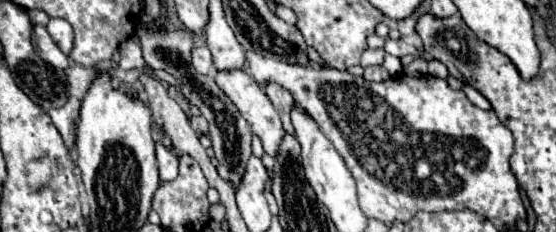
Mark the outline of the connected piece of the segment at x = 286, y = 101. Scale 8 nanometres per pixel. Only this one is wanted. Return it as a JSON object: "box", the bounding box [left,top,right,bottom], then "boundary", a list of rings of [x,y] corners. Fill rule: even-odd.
{"box":[265,81,293,135],"boundary":[[[269,81],[269,85],[265,85],[265,93],[267,93],[267,97],[271,99],[273,107],[277,109],[277,113],[281,117],[283,129],[293,135],[293,125],[291,125],[291,119],[289,119],[289,111],[291,111],[291,105],[293,105],[291,93],[287,89],[281,89],[281,85],[273,85],[273,81]]]}

